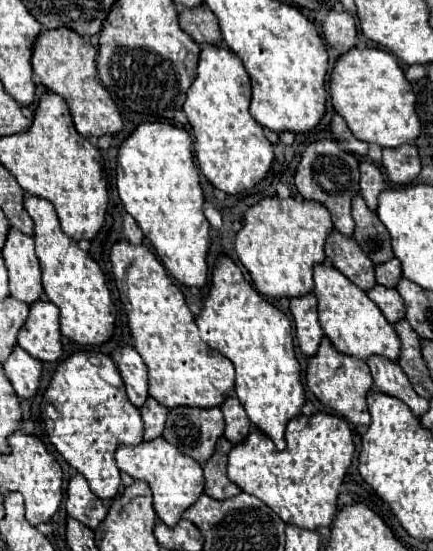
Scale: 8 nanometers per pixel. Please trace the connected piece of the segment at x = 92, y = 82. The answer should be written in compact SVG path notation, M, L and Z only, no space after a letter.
M68 27L42 31L32 47L32 69L42 85L66 99L80 135L100 137L122 129L122 117L116 103L96 79L96 49L82 35Z

